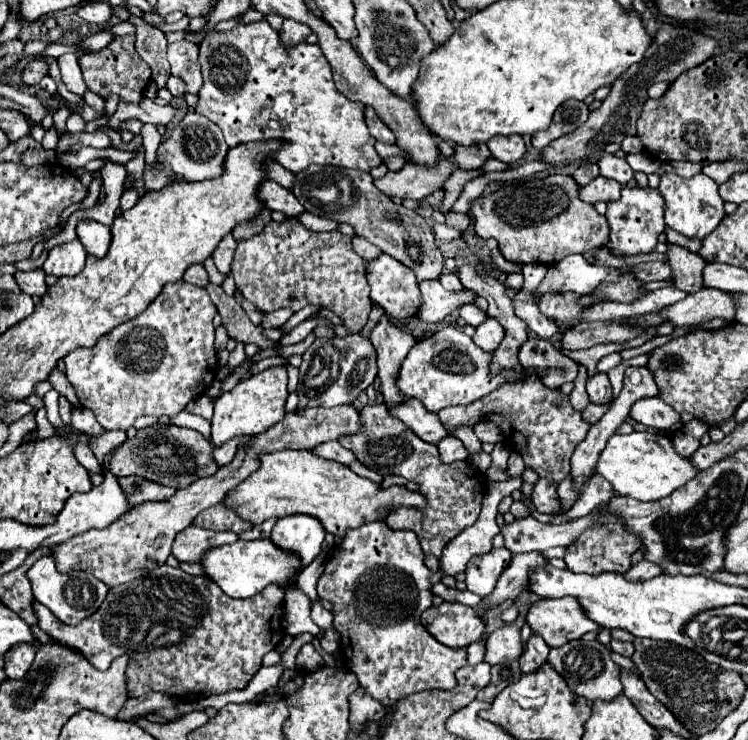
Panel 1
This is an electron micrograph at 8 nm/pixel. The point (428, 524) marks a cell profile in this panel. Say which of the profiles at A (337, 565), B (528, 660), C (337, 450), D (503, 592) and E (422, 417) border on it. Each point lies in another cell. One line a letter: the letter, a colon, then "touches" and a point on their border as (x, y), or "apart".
A: touches (408, 530)
B: apart
C: touches (348, 450)
D: apart
E: touches (409, 428)

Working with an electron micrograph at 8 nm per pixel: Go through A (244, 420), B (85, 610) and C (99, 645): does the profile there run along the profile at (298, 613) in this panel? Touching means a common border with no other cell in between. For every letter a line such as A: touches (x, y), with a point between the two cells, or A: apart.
A: apart
B: apart
C: touches (284, 613)

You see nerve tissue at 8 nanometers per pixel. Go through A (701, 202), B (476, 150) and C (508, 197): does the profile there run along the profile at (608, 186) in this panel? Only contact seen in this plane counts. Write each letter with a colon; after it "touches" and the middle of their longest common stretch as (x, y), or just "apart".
A: apart
B: apart
C: touches (582, 199)

